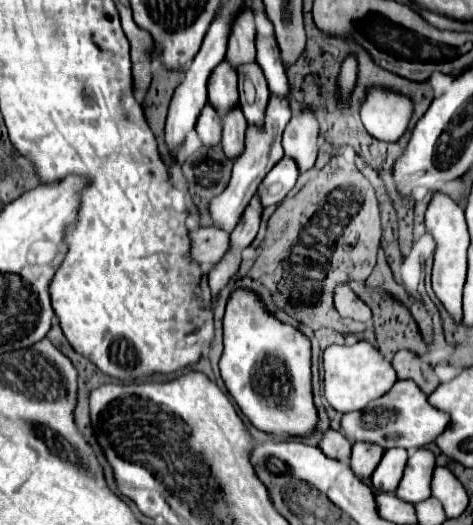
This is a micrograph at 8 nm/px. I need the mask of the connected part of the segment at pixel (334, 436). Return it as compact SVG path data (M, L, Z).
M327 430L319 442L319 448L323 450L325 456L337 458L341 462L349 462L349 452L351 452L351 442L337 430Z

